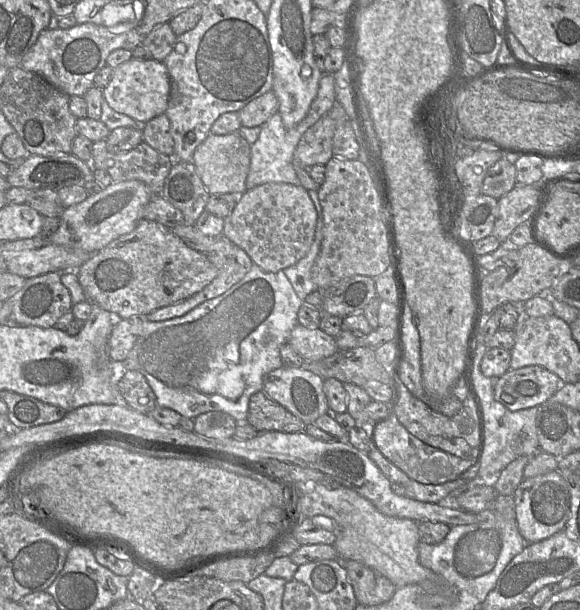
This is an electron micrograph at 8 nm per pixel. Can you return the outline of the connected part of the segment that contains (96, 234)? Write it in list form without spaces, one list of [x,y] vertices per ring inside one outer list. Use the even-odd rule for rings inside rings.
[[[129,180],[113,182],[83,202],[67,207],[60,216],[58,230],[47,238],[51,243],[91,254],[99,252],[110,242],[134,230],[144,218],[144,210],[154,194],[143,182]]]

